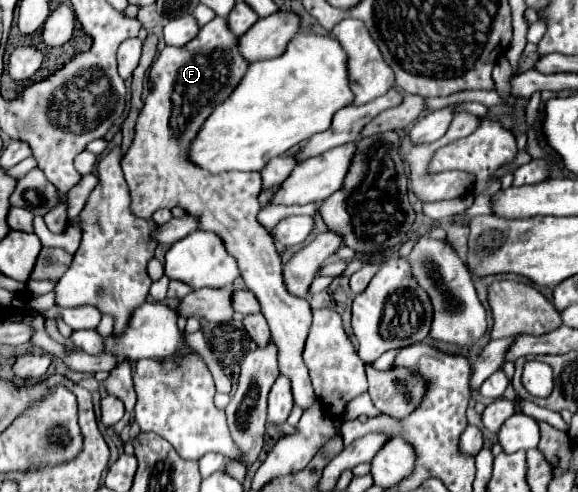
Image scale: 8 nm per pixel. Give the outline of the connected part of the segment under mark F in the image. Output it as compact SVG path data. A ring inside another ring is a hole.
M216 17L208 25L204 25L200 29L200 33L188 45L184 45L184 47L164 47L160 51L160 55L156 57L156 61L152 63L150 71L148 71L148 81L150 81L148 97L144 101L140 115L138 115L130 149L126 151L126 155L122 159L122 171L124 171L124 179L128 183L130 197L132 197L130 211L136 217L150 221L152 213L158 211L158 209L182 207L188 215L198 219L198 229L212 231L212 233L220 235L226 251L238 263L240 277L244 279L246 289L256 295L256 299L260 303L260 313L268 321L268 327L272 331L272 339L278 347L280 373L286 375L292 381L294 403L300 405L302 409L306 409L317 400L314 391L312 391L308 369L302 361L302 349L304 349L304 341L306 341L306 335L308 335L308 329L310 329L310 323L312 323L312 311L310 311L310 305L308 305L306 299L294 297L284 287L280 255L274 247L272 237L266 233L266 229L256 219L258 211L262 209L260 203L258 203L258 191L260 191L260 185L262 185L260 173L230 171L230 173L222 173L222 175L208 175L206 171L194 167L188 161L188 155L186 155L190 141L196 137L196 131L202 127L202 123L212 113L212 109L216 105L220 105L234 91L234 87L244 77L246 69L248 69L248 63L238 53L238 39L230 33L226 19L222 19L222 17Z

